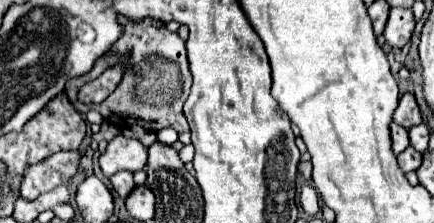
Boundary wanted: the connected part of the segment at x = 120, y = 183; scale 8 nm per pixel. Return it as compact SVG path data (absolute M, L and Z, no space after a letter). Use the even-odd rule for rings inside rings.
M117 172L117 174L113 174L109 180L111 180L115 192L117 192L121 198L127 198L129 192L135 188L133 174L131 174L131 172Z

